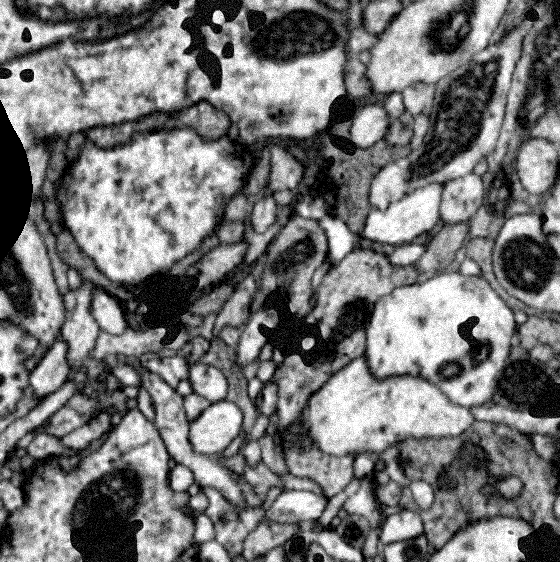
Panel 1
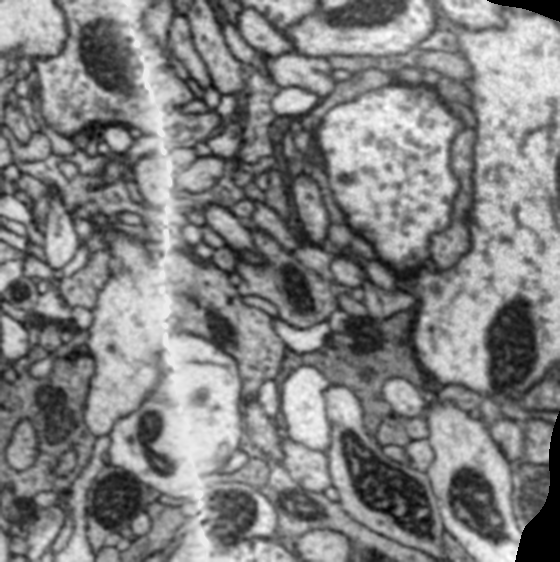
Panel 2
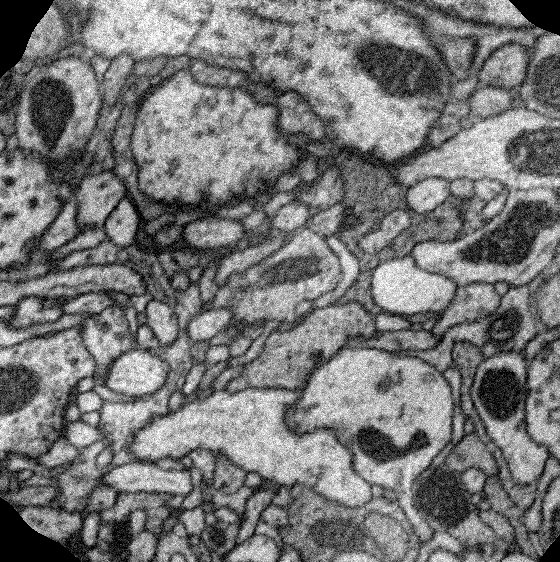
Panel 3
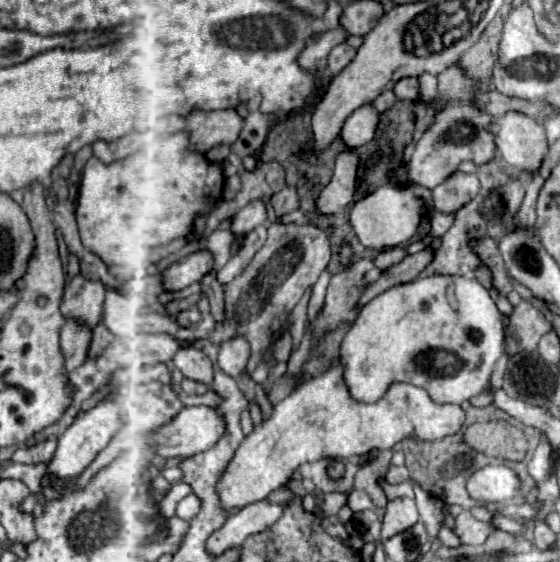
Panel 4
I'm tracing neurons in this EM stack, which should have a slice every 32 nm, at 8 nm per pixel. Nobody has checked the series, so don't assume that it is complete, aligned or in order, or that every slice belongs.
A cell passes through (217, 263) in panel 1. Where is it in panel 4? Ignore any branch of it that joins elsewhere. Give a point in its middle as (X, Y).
(181, 275)

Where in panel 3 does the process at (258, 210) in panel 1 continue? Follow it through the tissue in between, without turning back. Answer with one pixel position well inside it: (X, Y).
(291, 217)

